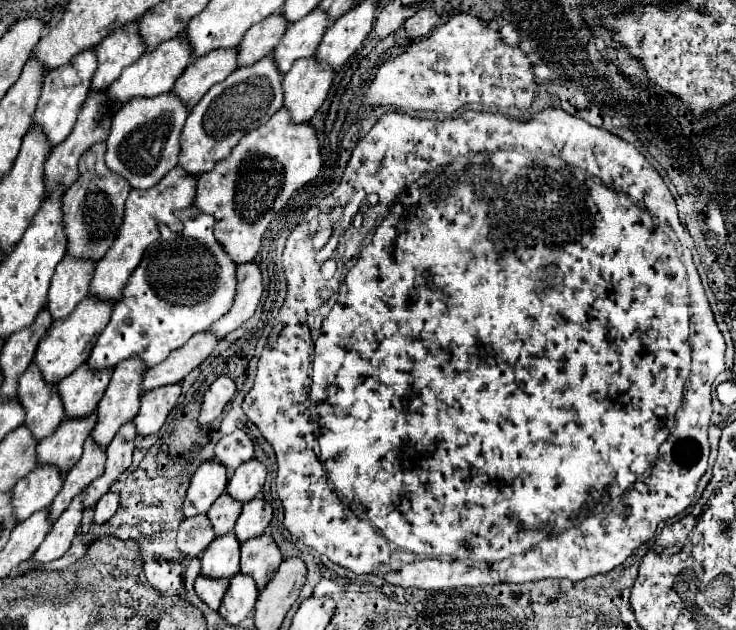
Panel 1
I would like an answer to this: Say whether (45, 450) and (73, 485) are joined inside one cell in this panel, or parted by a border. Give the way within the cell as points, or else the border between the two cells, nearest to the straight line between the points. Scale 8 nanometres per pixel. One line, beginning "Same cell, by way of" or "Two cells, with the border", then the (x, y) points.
Two cells, with the border (63, 477), (73, 468), (73, 465), (81, 458), (81, 455), (83, 454), (83, 447), (85, 441), (90, 436)

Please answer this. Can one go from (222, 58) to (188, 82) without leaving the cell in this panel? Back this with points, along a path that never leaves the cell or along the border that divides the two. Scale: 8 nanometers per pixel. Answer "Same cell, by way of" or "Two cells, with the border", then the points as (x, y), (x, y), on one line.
Same cell, by way of (204, 66)

